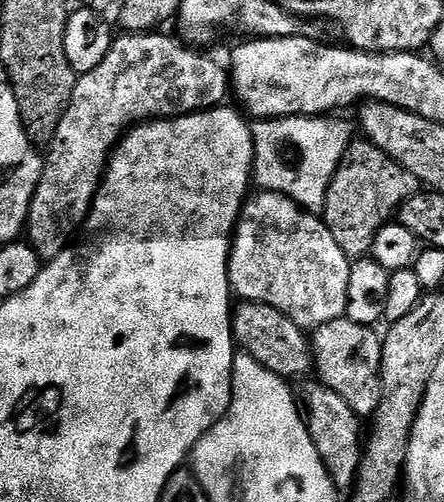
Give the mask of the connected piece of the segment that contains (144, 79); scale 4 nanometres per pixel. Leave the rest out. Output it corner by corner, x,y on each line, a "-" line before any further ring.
127,32
122,37
115,36
104,59
92,71
79,76
72,91
72,99
68,103
68,111
64,119
60,119
60,127
56,127
56,135
45,150
40,183
32,195
32,203
26,216
25,240
30,242
30,246
38,252
43,262
63,253
75,234
85,226
86,216
94,205
94,196
102,186
106,166
114,150
118,148
118,142
129,130
151,119
183,117
186,113
212,109
225,102
222,100
226,93
228,97
231,84
225,64
217,65
212,58
197,53
194,50
197,48
181,40
178,42
170,37
161,37
159,33

